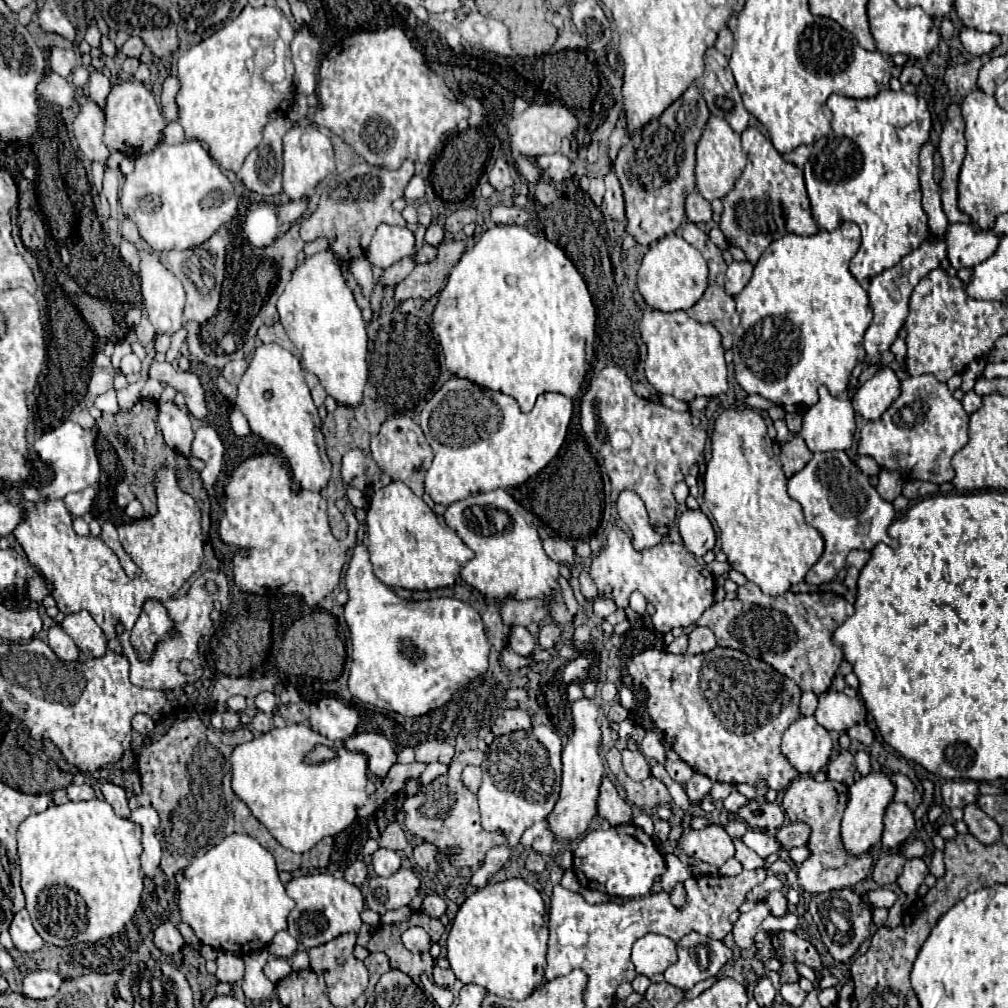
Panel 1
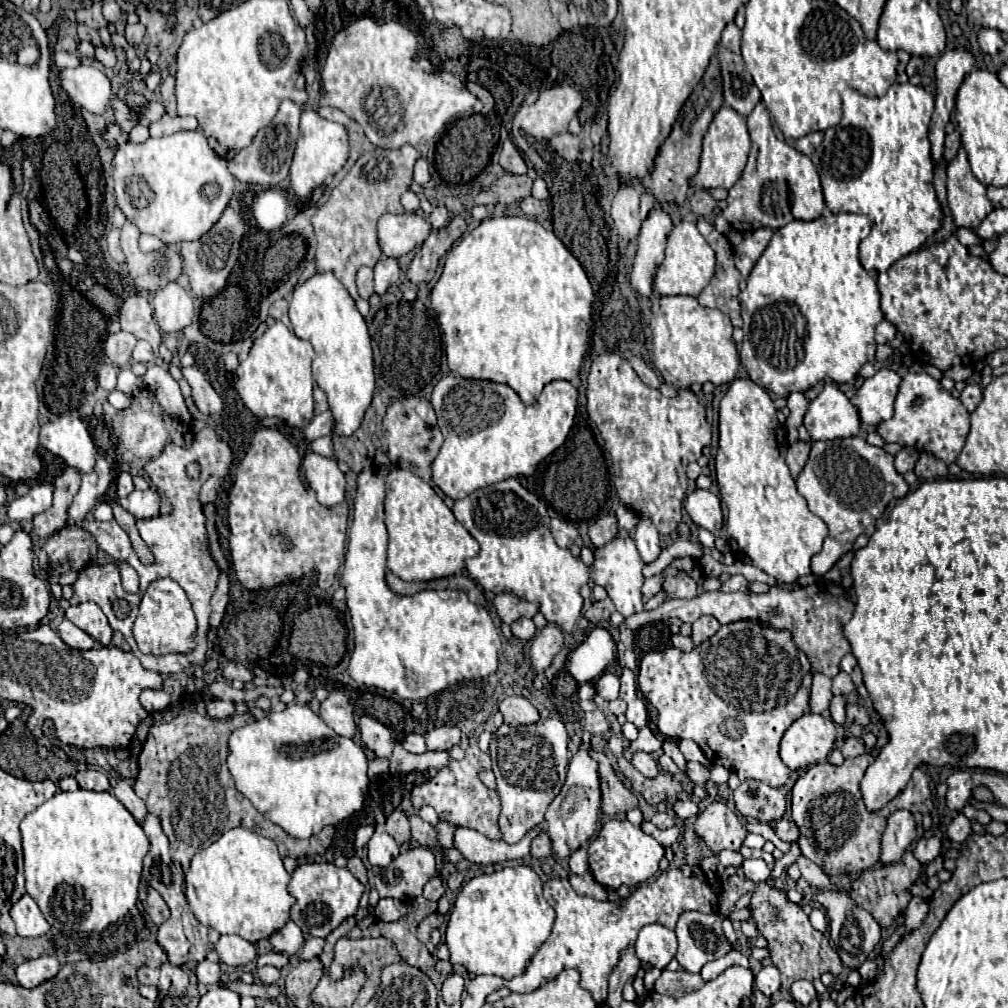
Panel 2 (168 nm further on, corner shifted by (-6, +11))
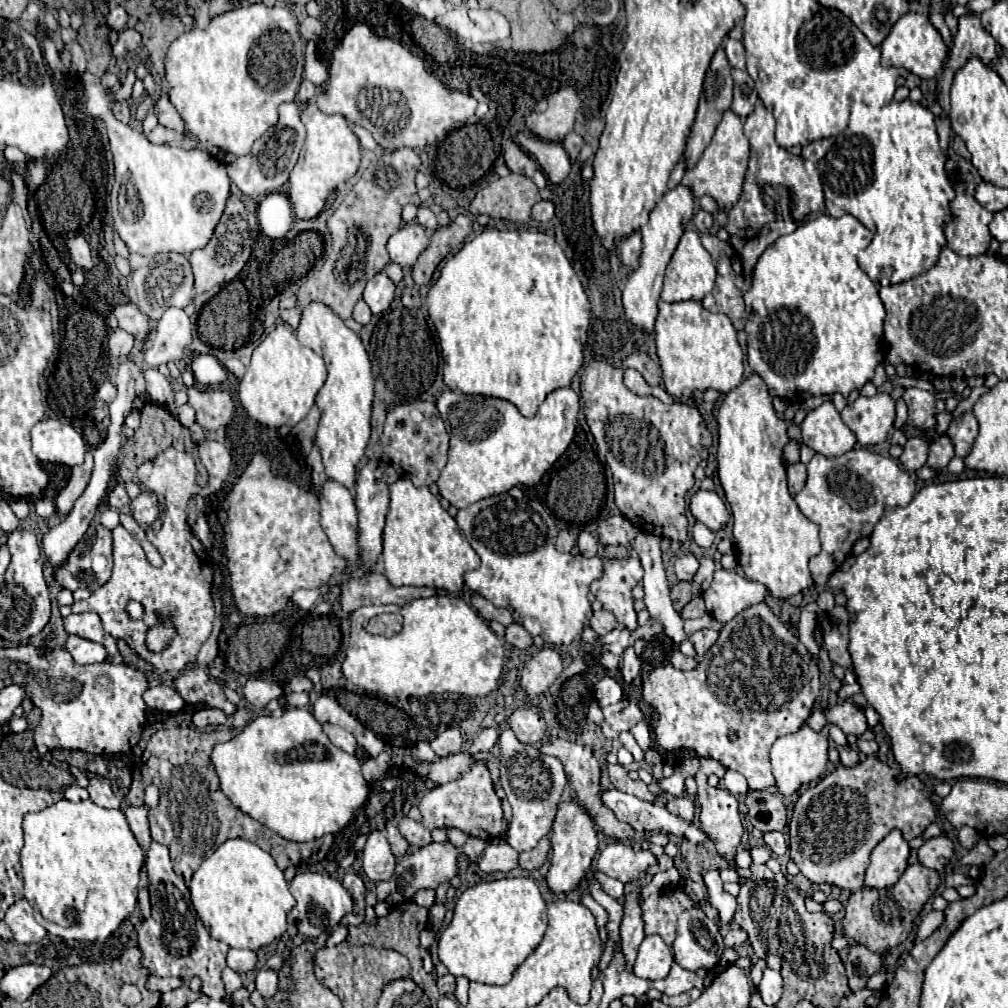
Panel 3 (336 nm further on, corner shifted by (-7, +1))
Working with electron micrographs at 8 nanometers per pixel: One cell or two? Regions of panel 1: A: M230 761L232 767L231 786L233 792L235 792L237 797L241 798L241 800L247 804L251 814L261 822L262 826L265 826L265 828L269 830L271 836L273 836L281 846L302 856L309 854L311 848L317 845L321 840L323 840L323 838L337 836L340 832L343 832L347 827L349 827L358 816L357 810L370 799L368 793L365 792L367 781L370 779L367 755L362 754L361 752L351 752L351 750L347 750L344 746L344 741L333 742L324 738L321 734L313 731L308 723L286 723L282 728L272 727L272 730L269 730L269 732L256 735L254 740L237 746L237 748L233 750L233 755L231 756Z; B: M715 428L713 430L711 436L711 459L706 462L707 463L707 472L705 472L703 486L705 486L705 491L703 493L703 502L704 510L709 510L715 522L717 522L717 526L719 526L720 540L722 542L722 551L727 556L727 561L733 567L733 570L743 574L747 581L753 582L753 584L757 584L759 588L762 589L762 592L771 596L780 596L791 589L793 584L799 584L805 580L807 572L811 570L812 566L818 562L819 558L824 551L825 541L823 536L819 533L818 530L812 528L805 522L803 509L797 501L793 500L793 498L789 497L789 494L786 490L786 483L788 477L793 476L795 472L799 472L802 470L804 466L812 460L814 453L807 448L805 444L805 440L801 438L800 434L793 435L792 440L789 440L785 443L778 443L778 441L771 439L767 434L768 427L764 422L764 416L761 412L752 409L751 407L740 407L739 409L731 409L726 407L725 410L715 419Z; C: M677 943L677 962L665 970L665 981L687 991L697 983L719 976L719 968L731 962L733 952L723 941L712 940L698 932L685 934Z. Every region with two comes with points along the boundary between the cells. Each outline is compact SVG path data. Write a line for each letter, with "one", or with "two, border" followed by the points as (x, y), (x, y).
A: one
B: two, border (781, 444), (779, 446), (778, 459), (781, 469), (787, 477)
C: one

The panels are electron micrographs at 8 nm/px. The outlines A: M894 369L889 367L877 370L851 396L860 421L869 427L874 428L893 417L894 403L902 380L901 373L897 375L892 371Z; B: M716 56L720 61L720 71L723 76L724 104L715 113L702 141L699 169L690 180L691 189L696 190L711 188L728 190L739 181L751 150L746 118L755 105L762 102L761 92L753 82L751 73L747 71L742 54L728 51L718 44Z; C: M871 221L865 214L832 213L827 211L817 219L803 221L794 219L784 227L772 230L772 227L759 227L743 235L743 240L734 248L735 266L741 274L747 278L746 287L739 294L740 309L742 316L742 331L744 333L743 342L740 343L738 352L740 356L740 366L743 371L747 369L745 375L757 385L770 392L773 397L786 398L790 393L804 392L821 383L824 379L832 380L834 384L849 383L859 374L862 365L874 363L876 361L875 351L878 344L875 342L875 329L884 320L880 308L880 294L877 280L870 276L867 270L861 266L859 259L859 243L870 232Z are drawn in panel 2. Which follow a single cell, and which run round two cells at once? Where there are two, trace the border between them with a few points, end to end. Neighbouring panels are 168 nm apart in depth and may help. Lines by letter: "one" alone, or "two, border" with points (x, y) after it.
A: one
B: two, border (724, 104), (732, 106), (745, 118)
C: two, border (774, 230), (762, 253), (754, 262), (747, 278)

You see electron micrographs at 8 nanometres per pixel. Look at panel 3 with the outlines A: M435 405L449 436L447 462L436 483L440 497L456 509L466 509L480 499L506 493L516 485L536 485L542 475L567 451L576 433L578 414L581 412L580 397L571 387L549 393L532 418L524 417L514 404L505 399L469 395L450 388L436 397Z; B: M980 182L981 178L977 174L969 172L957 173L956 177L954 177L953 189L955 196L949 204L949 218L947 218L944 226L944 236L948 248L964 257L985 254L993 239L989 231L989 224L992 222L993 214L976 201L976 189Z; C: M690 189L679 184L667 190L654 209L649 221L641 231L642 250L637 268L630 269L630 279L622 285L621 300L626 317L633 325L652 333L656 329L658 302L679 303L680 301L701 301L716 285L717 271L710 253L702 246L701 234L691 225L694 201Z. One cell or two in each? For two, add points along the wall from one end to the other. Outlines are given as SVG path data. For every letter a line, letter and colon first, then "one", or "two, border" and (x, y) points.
A: one
B: one
C: two, border (690, 226), (683, 231), (667, 263), (663, 275), (661, 299)

